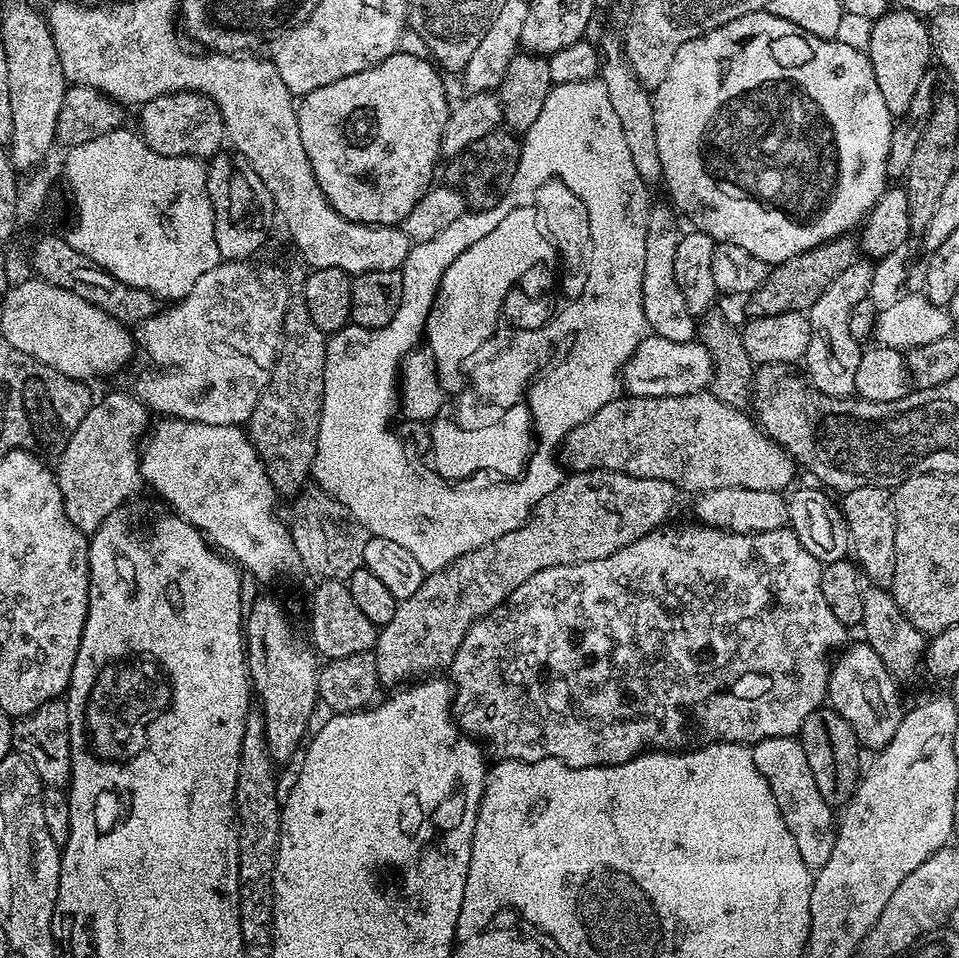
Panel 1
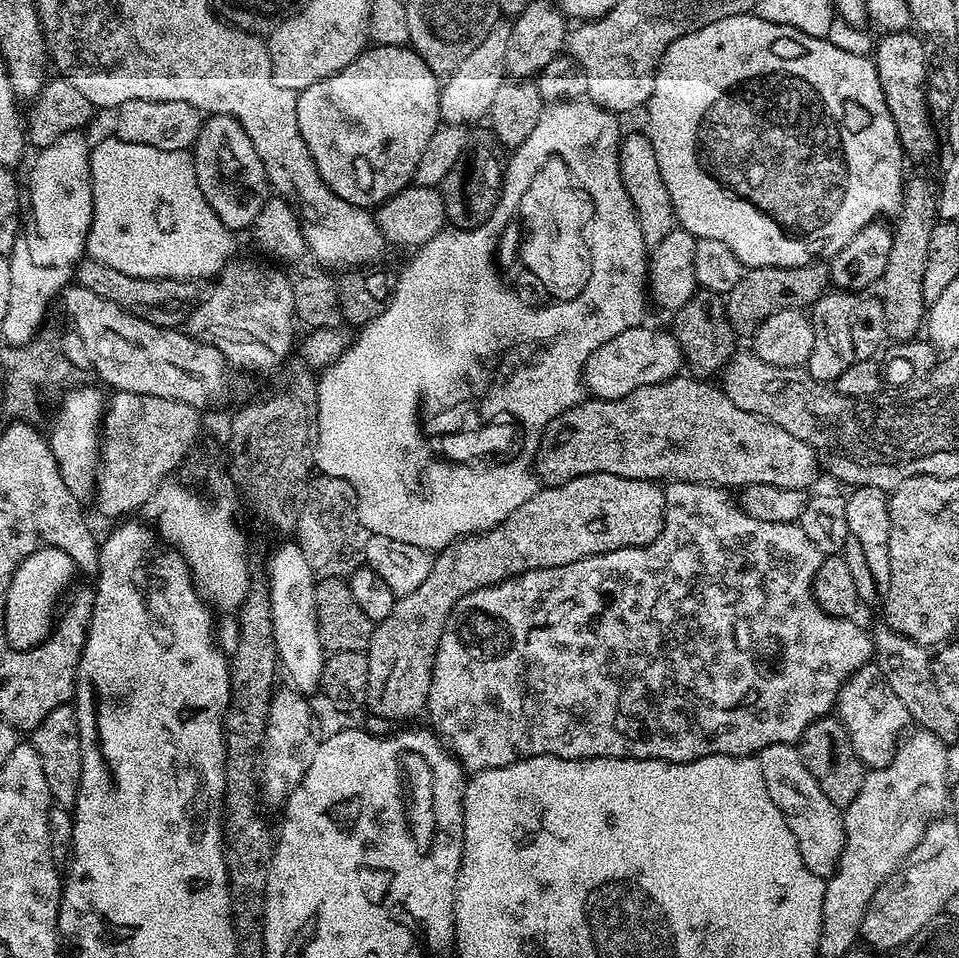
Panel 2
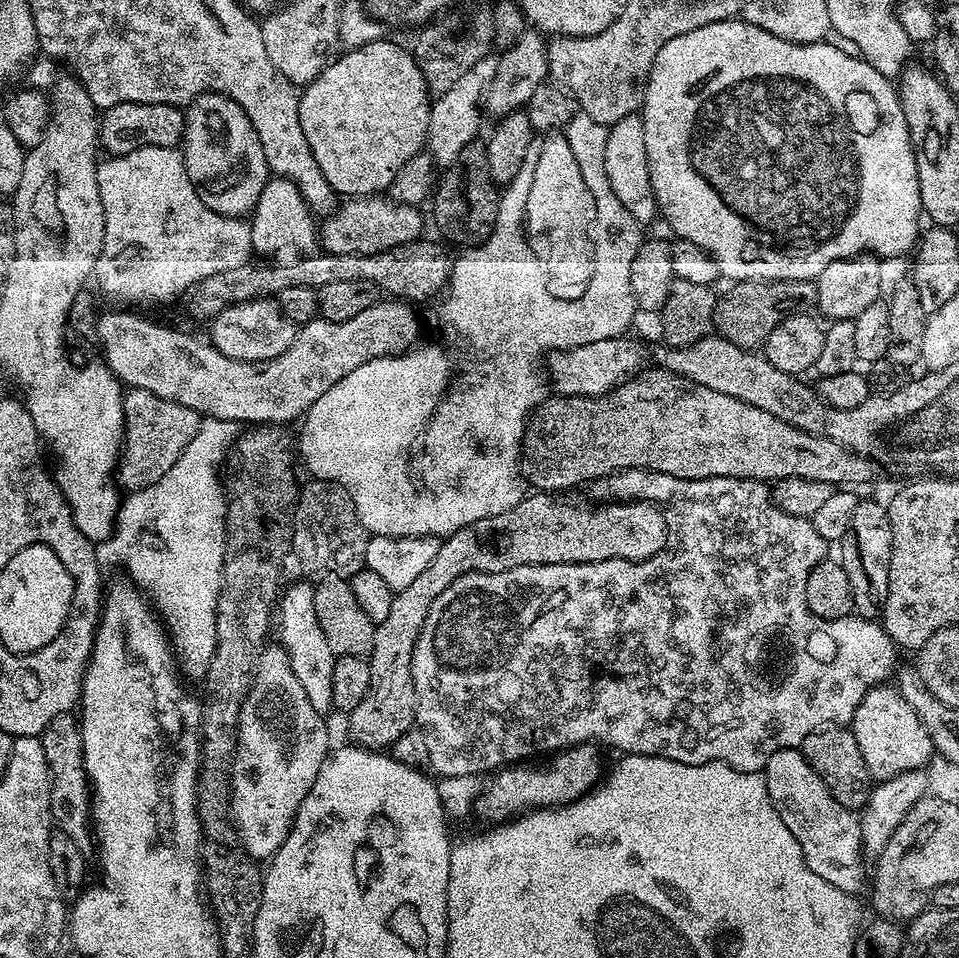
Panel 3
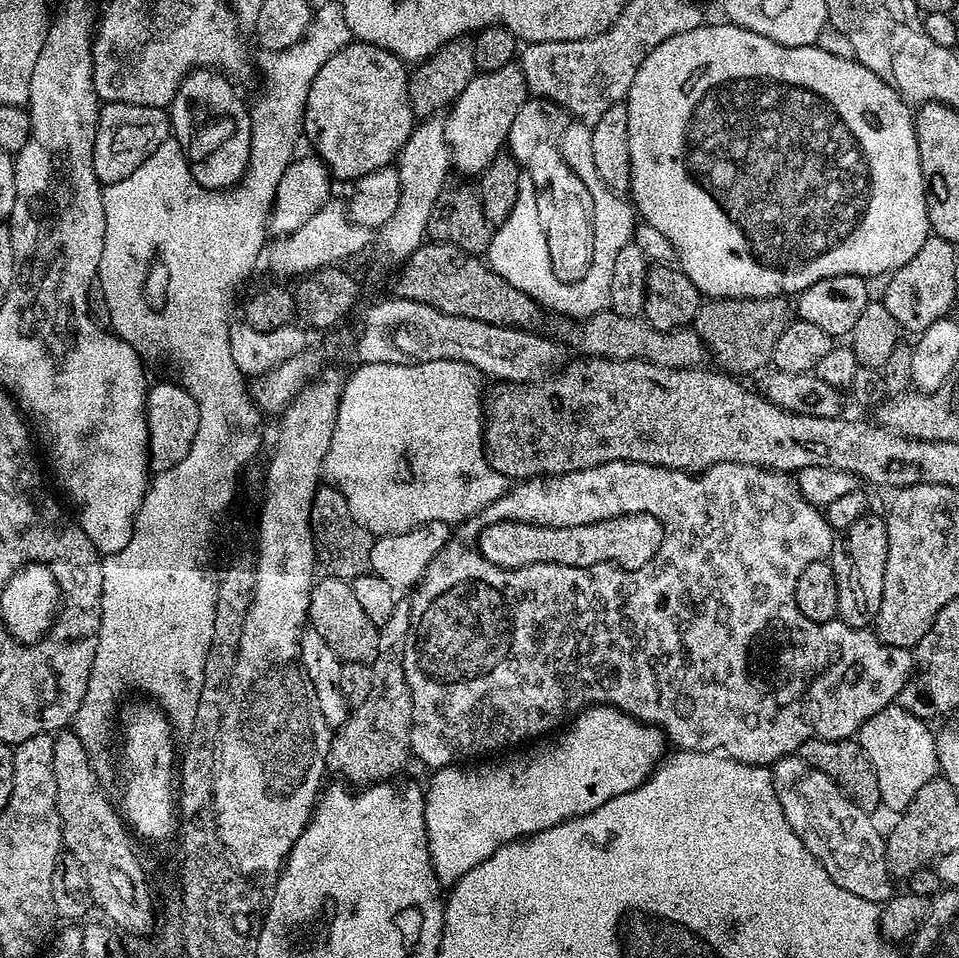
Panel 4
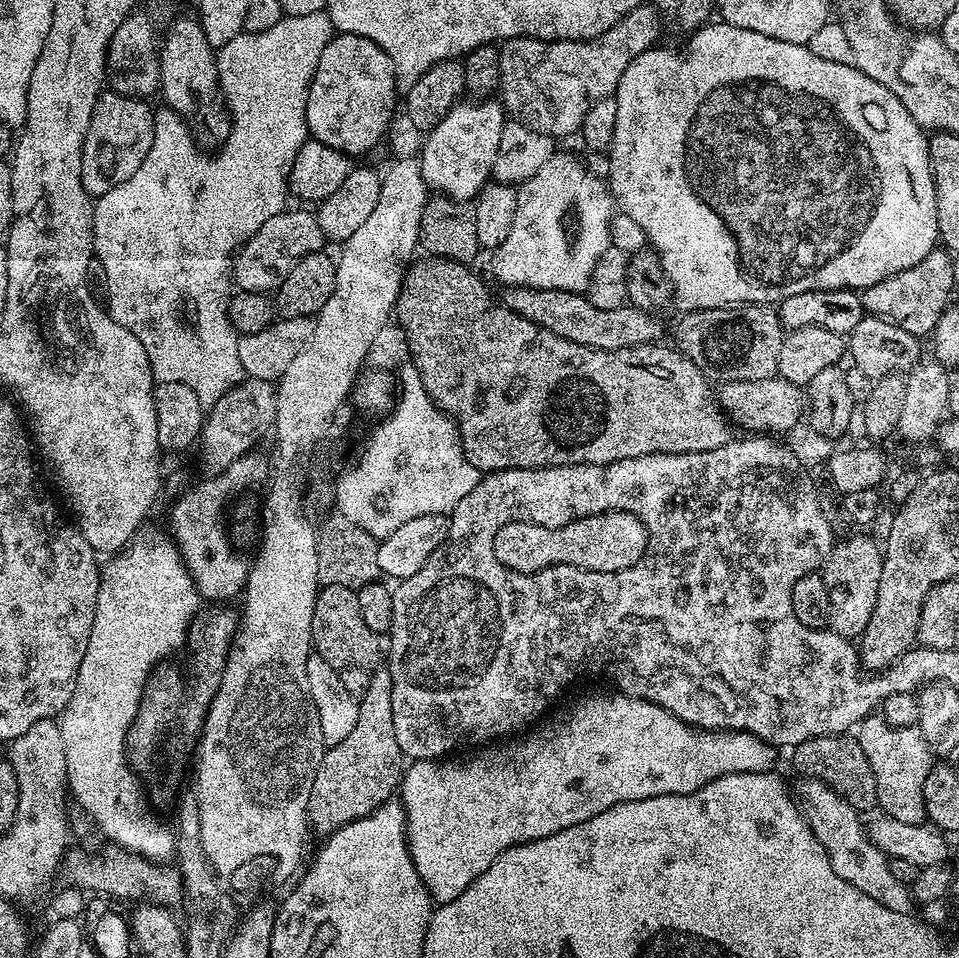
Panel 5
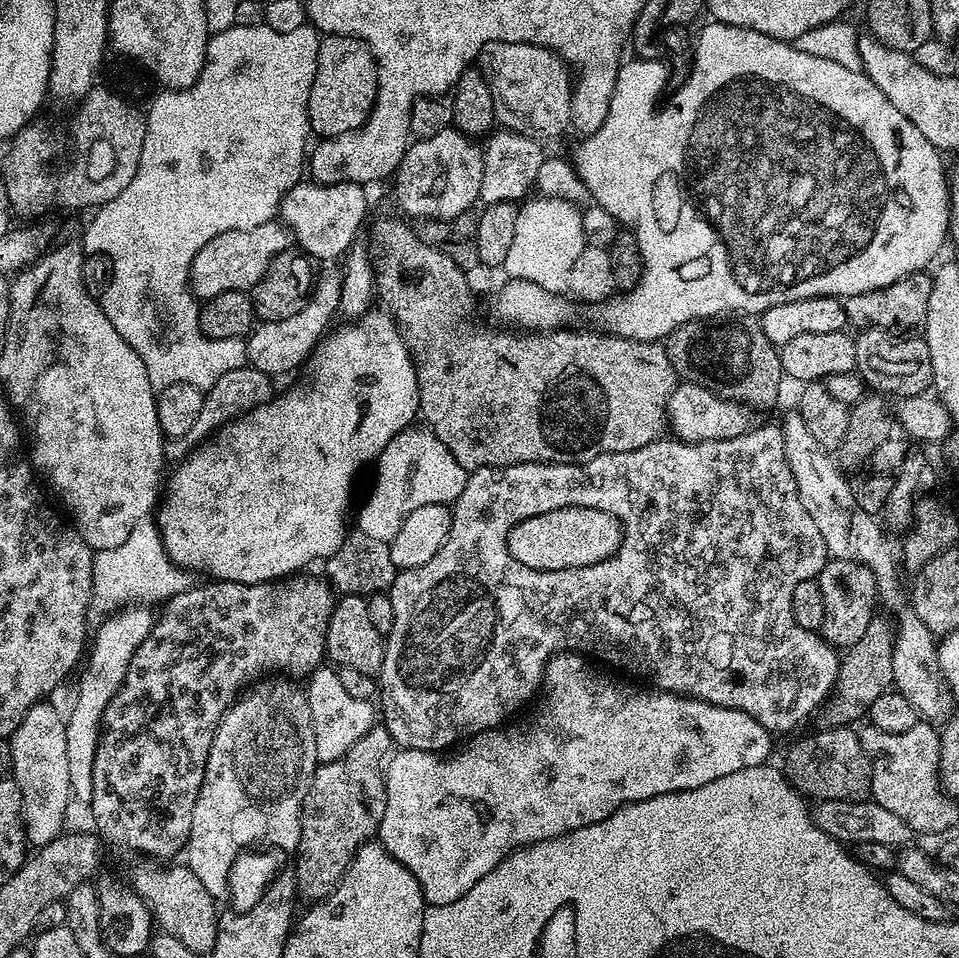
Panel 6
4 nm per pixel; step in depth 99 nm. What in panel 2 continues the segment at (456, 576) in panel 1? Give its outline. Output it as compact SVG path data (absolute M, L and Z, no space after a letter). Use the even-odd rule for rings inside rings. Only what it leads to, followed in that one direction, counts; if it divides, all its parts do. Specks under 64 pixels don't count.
M586 474L553 488L547 486L541 487L534 494L534 498L530 498L530 502L522 502L522 506L518 506L518 510L514 510L514 514L510 514L510 518L506 518L506 522L494 526L489 532L477 532L475 536L466 536L462 540L456 540L449 548L445 548L443 552L433 559L432 569L430 570L430 575L426 578L426 582L422 582L422 586L418 586L418 590L414 590L414 594L406 594L399 597L394 610L390 610L390 618L386 618L381 624L373 627L370 646L367 651L368 665L370 666L370 682L368 683L368 698L366 701L367 711L372 711L374 715L381 716L384 720L408 720L411 716L418 715L419 712L421 715L427 709L430 682L432 681L432 667L434 666L434 658L438 650L438 642L442 638L444 624L448 621L448 615L451 614L452 608L466 594L470 594L479 588L500 584L503 580L512 580L516 576L533 572L539 568L561 568L567 564L573 564L579 560L588 560L591 556L601 556L614 550L641 548L647 544L652 544L654 538L658 538L658 534L662 534L663 529L664 489L657 481L622 478L618 474Z

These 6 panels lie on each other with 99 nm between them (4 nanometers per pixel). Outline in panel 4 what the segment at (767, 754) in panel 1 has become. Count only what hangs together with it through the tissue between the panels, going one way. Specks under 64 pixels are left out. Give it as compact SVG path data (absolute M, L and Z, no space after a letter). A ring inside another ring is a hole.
M798 754L785 755L771 765L771 770L774 790L786 814L786 822L790 822L798 838L802 838L806 850L814 854L814 858L824 867L826 874L830 874L830 878L834 878L834 882L842 886L842 890L850 890L850 894L858 894L858 898L866 898L878 906L891 900L894 895L892 889L894 877L887 866L886 836L883 831L880 833L876 829L873 817L858 806L854 806L854 802L850 802L850 798L842 794L842 790L833 780L826 778L822 770L814 770L814 766L810 766Z

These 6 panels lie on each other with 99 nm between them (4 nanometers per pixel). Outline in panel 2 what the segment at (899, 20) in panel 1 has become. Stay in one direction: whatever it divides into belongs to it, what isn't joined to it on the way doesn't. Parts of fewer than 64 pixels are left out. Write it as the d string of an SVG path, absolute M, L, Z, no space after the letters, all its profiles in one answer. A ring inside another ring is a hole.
M905 31L905 32L889 32L885 33L882 37L884 37L881 41L878 40L877 44L874 48L874 63L876 69L878 70L879 74L879 82L882 86L882 92L884 97L886 98L886 104L888 109L890 110L890 116L894 118L894 126L896 127L896 133L898 134L898 138L900 139L900 147L904 149L904 155L907 157L909 161L912 160L928 160L931 158L932 155L936 152L936 132L938 136L938 128L932 125L932 116L934 117L933 109L930 107L929 103L929 87L928 87L928 78L930 75L930 66L928 68L928 56L926 54L926 50L921 42L923 39L914 32Z

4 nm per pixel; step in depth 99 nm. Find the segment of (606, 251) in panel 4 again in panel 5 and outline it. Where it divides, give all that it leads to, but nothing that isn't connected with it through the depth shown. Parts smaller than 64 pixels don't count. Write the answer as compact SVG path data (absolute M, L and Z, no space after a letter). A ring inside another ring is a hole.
M553 151L542 169L517 187L512 230L496 250L499 272L512 274L515 287L585 291L598 258L611 247L609 226L615 212L611 189L601 175L586 174L572 158ZM572 207L577 214L575 242L570 242L564 222Z

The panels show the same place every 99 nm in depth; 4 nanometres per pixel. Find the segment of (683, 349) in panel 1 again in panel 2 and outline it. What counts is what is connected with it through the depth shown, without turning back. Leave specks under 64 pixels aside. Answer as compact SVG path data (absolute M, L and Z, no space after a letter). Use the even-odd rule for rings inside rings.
M637 326L630 330L622 330L610 342L606 342L590 354L584 363L582 384L589 388L591 395L597 400L617 400L629 396L642 386L650 386L658 382L666 382L677 375L682 368L682 357L678 342L671 331L659 332L656 328Z

